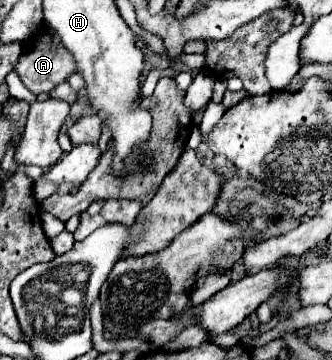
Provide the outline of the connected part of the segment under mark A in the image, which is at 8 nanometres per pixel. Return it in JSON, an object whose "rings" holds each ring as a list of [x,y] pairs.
{"rings":[[[42,25],[36,37],[24,45],[16,71],[22,83],[38,95],[50,93],[58,83],[66,81],[70,73],[76,73],[76,65],[52,27]]]}

